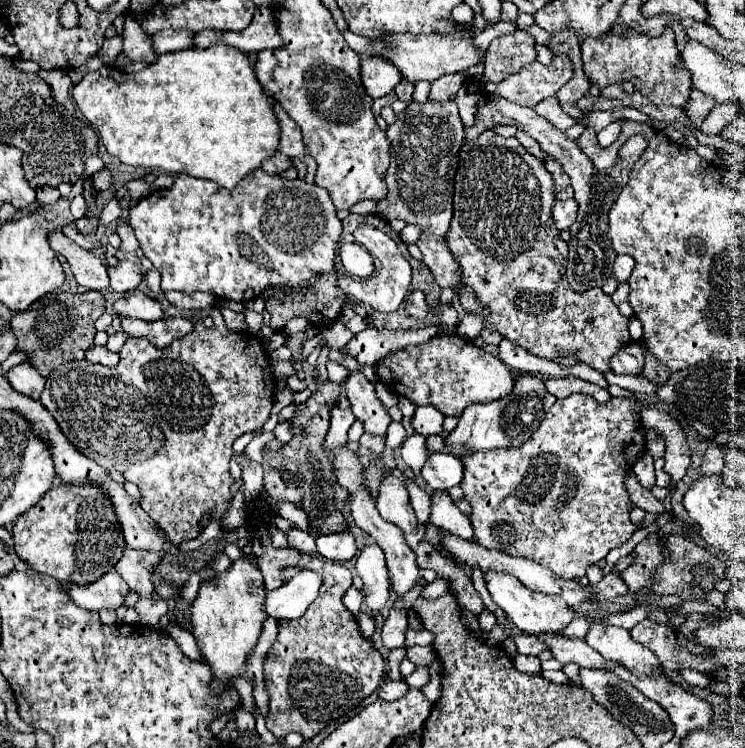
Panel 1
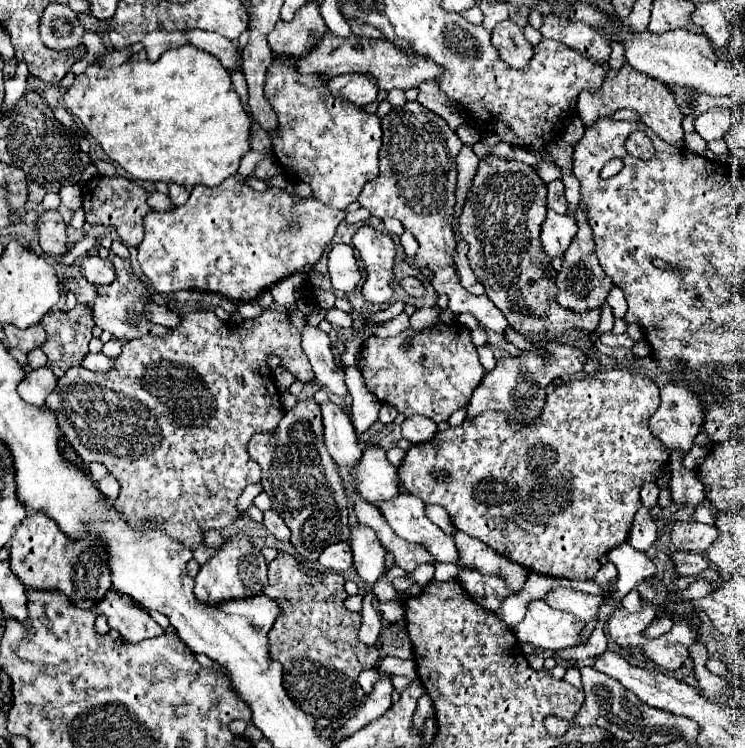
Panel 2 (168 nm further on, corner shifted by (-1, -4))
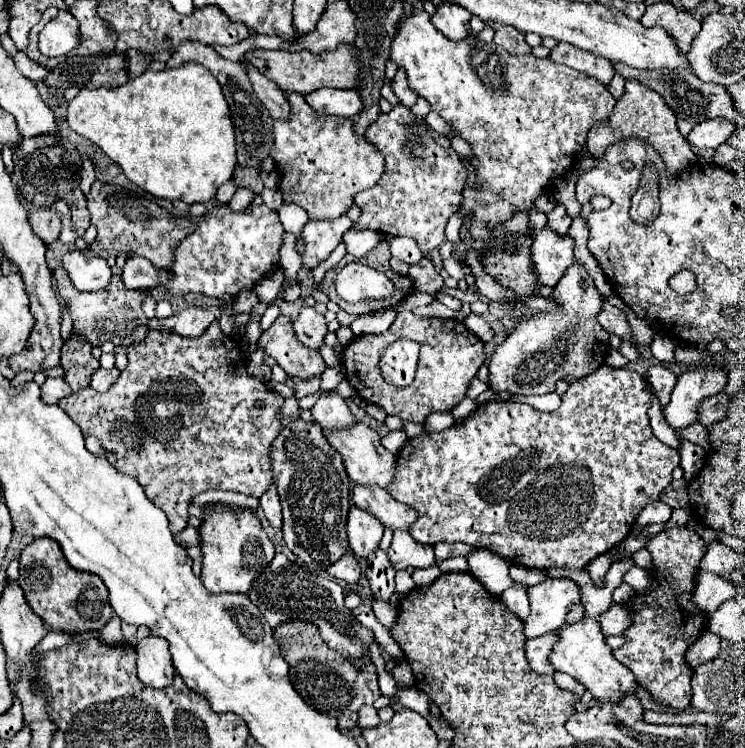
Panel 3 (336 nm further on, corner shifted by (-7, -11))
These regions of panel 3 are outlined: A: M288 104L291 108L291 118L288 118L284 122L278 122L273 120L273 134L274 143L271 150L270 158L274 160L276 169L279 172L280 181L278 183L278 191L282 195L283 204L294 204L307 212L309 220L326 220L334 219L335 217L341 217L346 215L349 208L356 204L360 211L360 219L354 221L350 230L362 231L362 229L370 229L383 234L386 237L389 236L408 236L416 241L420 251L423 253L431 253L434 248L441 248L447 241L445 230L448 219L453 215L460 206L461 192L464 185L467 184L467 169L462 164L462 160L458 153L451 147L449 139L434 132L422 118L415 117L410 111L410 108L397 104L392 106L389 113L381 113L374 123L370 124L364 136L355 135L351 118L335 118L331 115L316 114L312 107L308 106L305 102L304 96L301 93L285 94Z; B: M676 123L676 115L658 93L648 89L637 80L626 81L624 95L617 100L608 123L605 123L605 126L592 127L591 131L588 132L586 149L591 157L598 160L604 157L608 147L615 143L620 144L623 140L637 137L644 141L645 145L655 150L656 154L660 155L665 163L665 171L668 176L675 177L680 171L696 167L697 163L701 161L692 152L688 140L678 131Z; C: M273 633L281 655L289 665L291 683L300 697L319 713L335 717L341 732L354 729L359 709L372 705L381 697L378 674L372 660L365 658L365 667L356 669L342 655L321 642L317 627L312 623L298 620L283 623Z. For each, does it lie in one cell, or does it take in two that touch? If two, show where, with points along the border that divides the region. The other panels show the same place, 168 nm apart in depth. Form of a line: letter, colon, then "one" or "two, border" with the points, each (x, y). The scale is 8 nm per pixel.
A: two, border (362, 138), (383, 158), (383, 170), (371, 187), (352, 198), (353, 203)
B: one
C: one

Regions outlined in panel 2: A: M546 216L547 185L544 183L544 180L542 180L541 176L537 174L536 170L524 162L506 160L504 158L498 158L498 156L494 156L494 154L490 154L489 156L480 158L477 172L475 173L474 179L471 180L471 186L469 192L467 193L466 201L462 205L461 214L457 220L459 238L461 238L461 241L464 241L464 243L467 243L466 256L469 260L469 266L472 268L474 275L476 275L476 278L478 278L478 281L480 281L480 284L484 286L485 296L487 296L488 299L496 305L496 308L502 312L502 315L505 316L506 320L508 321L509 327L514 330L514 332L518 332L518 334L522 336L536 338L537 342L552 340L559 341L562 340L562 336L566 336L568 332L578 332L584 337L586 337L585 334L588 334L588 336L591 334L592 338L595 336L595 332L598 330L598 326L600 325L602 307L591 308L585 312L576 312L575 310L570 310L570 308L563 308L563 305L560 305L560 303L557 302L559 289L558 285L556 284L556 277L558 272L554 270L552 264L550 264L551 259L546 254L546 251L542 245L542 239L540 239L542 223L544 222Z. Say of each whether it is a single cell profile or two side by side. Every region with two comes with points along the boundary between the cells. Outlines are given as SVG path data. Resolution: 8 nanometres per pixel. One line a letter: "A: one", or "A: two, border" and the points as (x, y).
A: one

